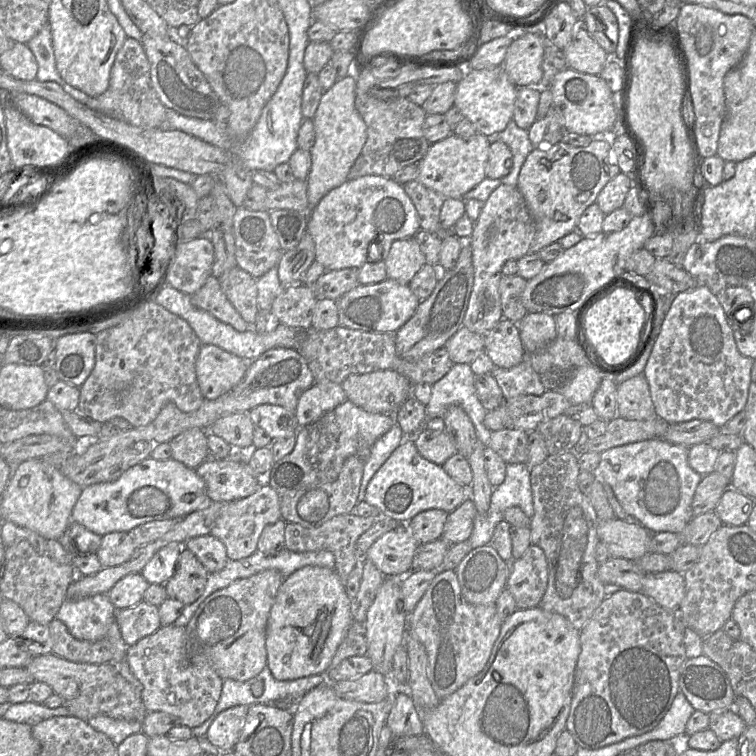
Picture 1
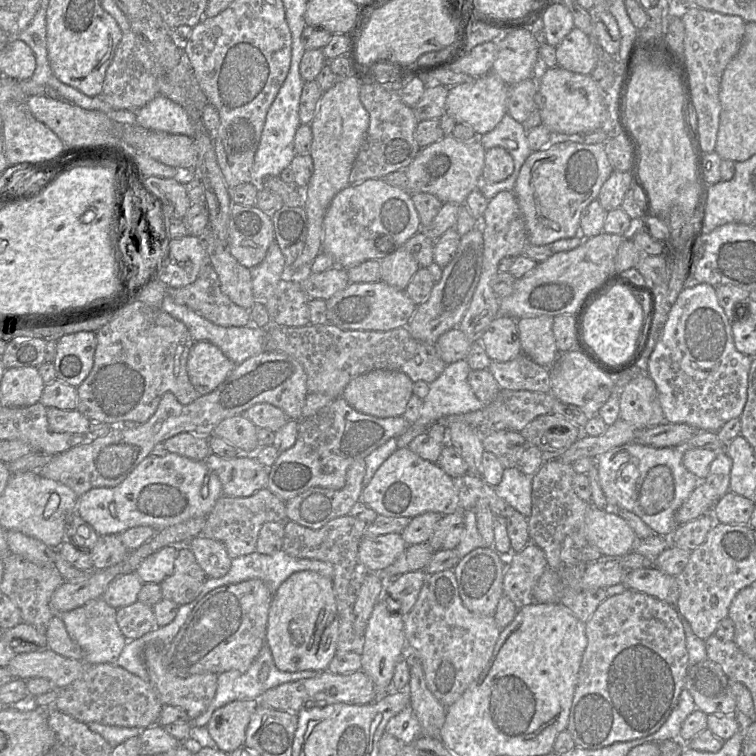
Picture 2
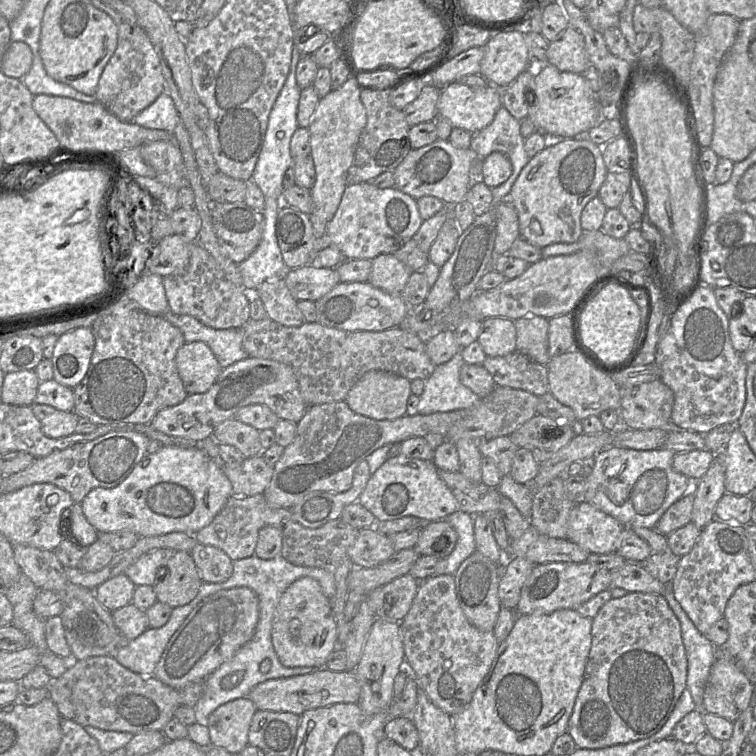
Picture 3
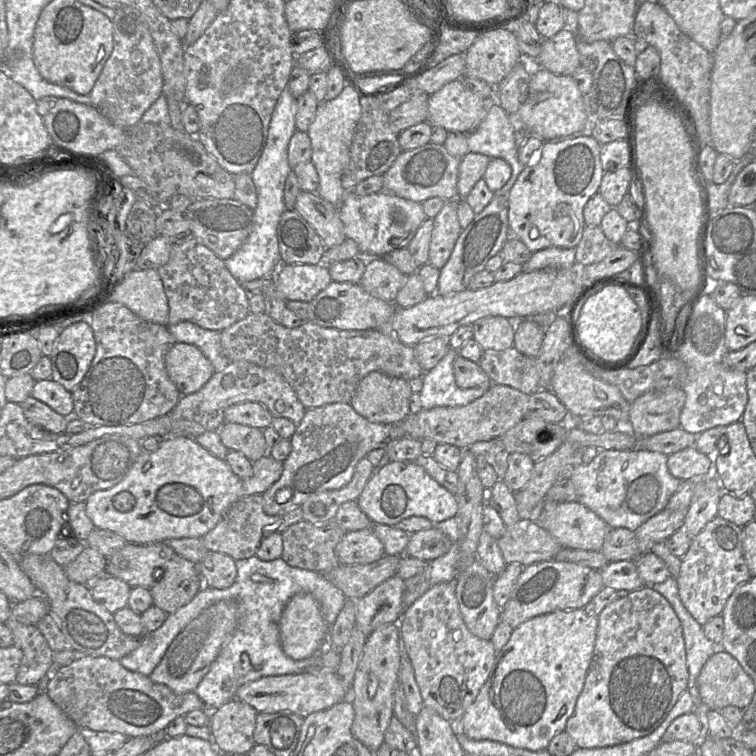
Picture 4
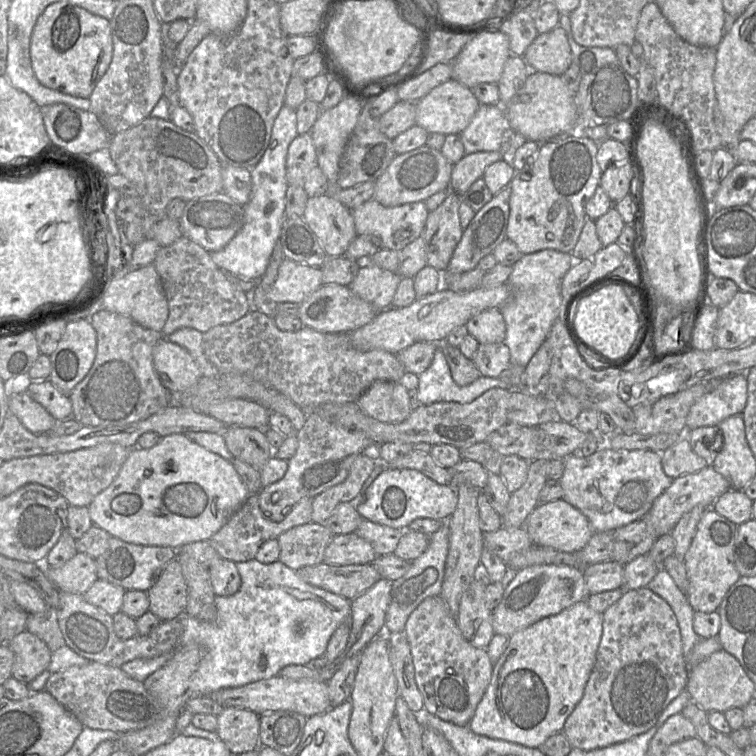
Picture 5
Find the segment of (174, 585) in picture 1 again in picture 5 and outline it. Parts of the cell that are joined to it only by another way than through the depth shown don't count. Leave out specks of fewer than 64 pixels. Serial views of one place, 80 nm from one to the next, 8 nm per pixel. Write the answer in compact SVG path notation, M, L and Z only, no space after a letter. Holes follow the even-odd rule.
M175 558L168 562L154 578L154 583L147 591L149 611L161 622L177 618L187 605L187 584L182 568Z

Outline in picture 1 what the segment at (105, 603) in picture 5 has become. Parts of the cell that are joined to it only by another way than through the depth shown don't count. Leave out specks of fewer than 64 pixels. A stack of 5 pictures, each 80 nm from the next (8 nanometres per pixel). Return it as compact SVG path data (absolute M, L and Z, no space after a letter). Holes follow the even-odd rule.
M130 573L118 580L107 595L117 610L124 609L141 602L148 586L141 573Z

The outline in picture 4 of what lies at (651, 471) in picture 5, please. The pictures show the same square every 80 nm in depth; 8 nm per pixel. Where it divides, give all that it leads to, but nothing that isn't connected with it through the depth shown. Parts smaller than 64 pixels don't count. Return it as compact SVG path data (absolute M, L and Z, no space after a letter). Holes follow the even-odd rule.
M599 450L587 465L578 465L572 476L577 502L583 504L611 529L635 531L654 515L663 511L682 481L672 476L667 467L668 456L643 450Z

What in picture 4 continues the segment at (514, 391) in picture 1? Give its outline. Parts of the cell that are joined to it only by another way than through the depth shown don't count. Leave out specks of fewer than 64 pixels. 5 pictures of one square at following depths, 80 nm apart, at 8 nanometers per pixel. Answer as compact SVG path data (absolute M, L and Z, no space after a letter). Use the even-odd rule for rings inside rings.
M514 347L502 351L484 351L478 364L493 384L509 386L529 396L542 390L540 389L540 375L535 359L526 357Z

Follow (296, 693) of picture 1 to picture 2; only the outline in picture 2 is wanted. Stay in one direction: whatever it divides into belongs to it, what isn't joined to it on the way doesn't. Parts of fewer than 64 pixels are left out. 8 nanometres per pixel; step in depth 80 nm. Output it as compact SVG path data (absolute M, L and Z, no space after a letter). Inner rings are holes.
M265 644L257 658L253 661L246 672L231 670L218 675L216 694L207 707L207 709L196 719L191 721L191 726L206 727L213 712L226 704L236 700L258 700L267 690L279 686L283 683L293 682L300 679L313 678L319 672L304 670L299 672L282 672L277 669L273 661L272 653L267 644Z

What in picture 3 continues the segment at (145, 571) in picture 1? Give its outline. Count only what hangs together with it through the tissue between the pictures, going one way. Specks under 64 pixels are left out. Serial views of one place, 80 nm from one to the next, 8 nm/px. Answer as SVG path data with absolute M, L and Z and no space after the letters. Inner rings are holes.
M159 548L141 556L134 564L126 569L129 579L136 585L153 586L158 578L160 571L161 576L165 573L167 562L174 555L175 551L169 548Z

